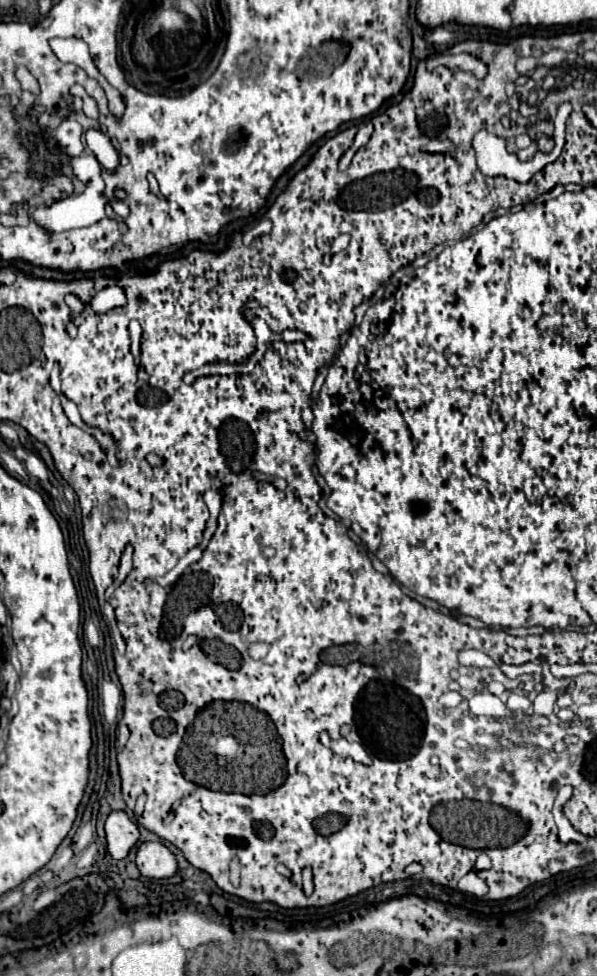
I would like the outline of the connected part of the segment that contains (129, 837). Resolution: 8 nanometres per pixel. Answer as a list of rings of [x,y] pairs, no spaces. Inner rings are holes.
[[[113,811],[105,821],[107,847],[113,859],[125,859],[131,847],[139,841],[139,829],[123,811]]]

